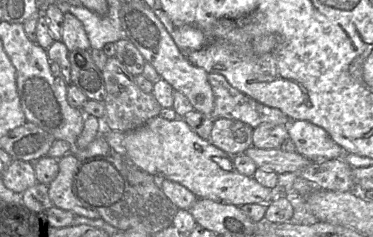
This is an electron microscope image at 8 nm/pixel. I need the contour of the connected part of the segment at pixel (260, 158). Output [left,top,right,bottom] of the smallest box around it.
[244,145,311,176]

